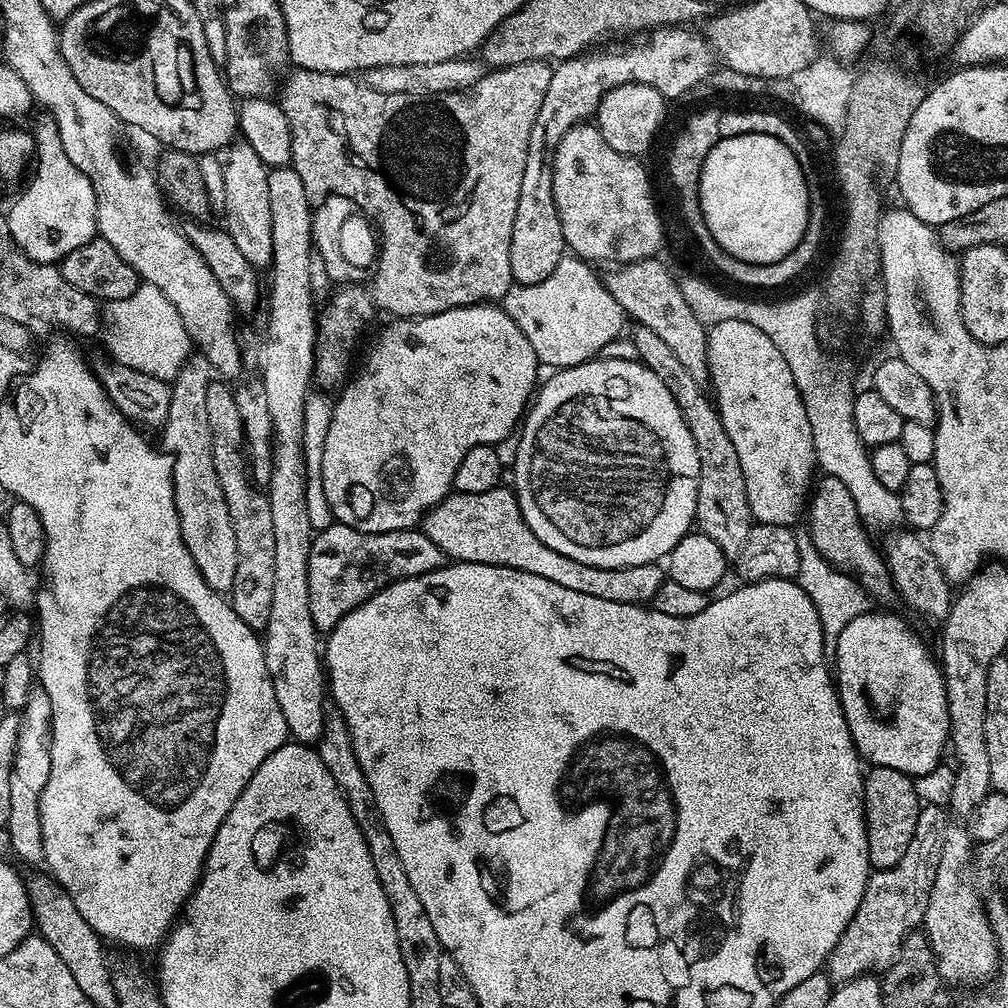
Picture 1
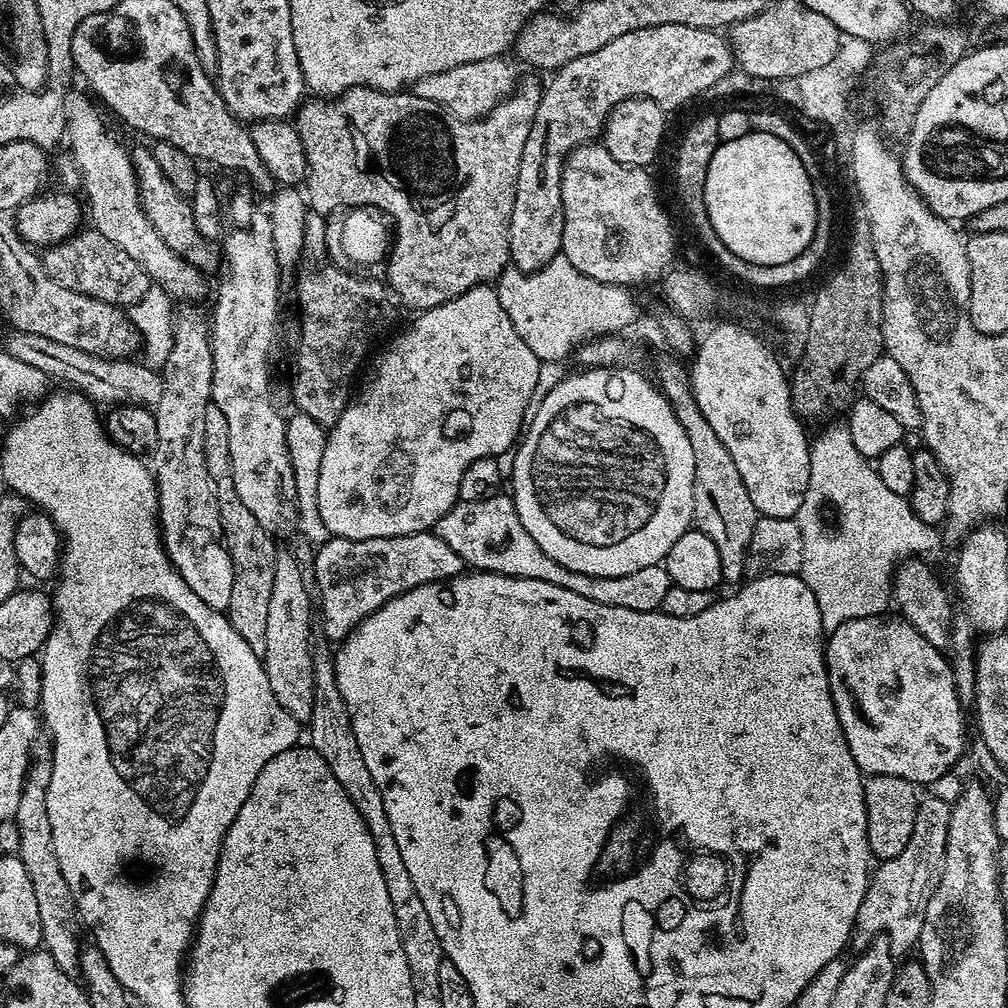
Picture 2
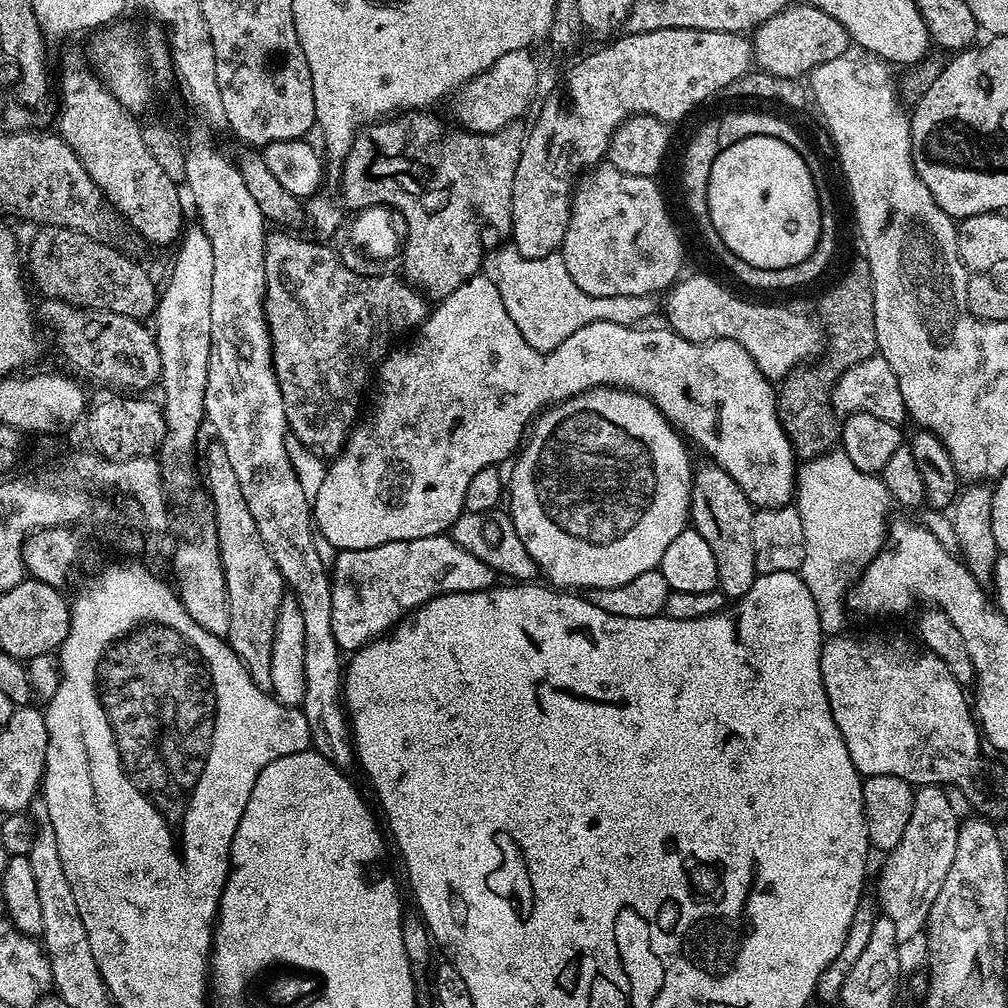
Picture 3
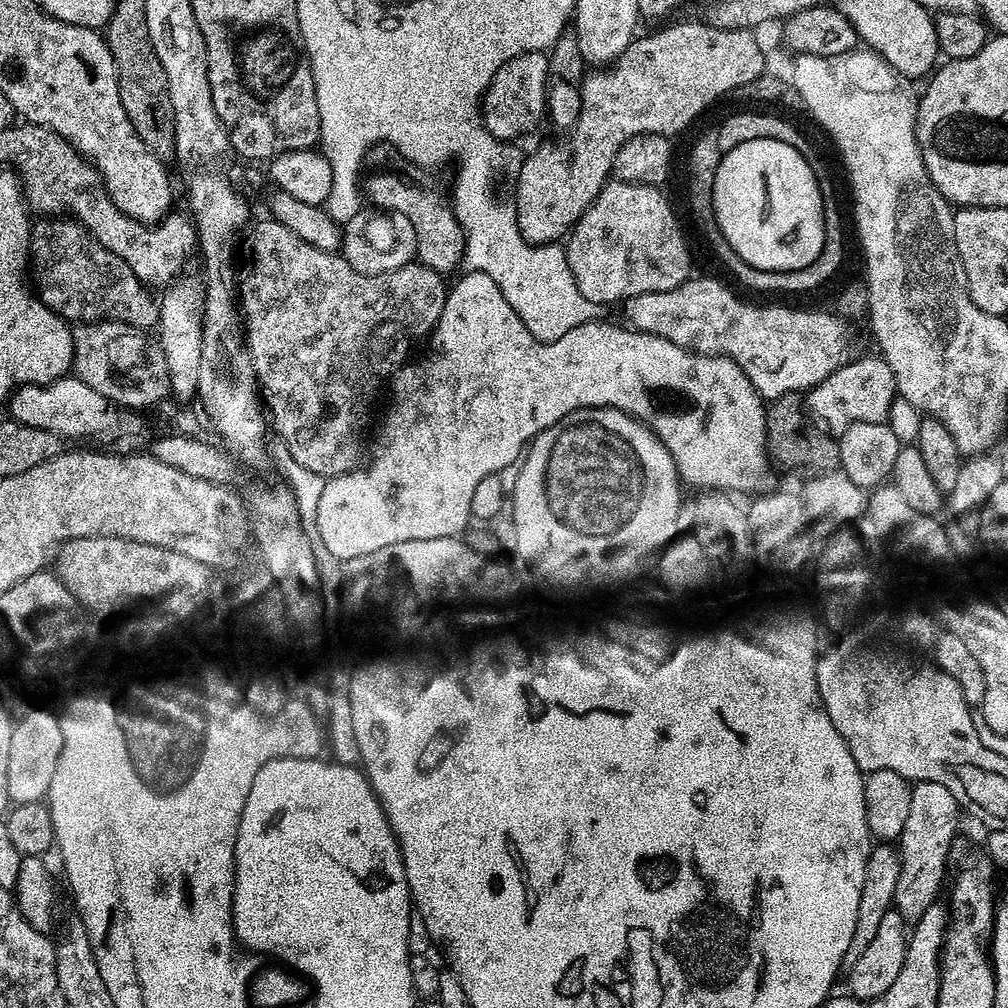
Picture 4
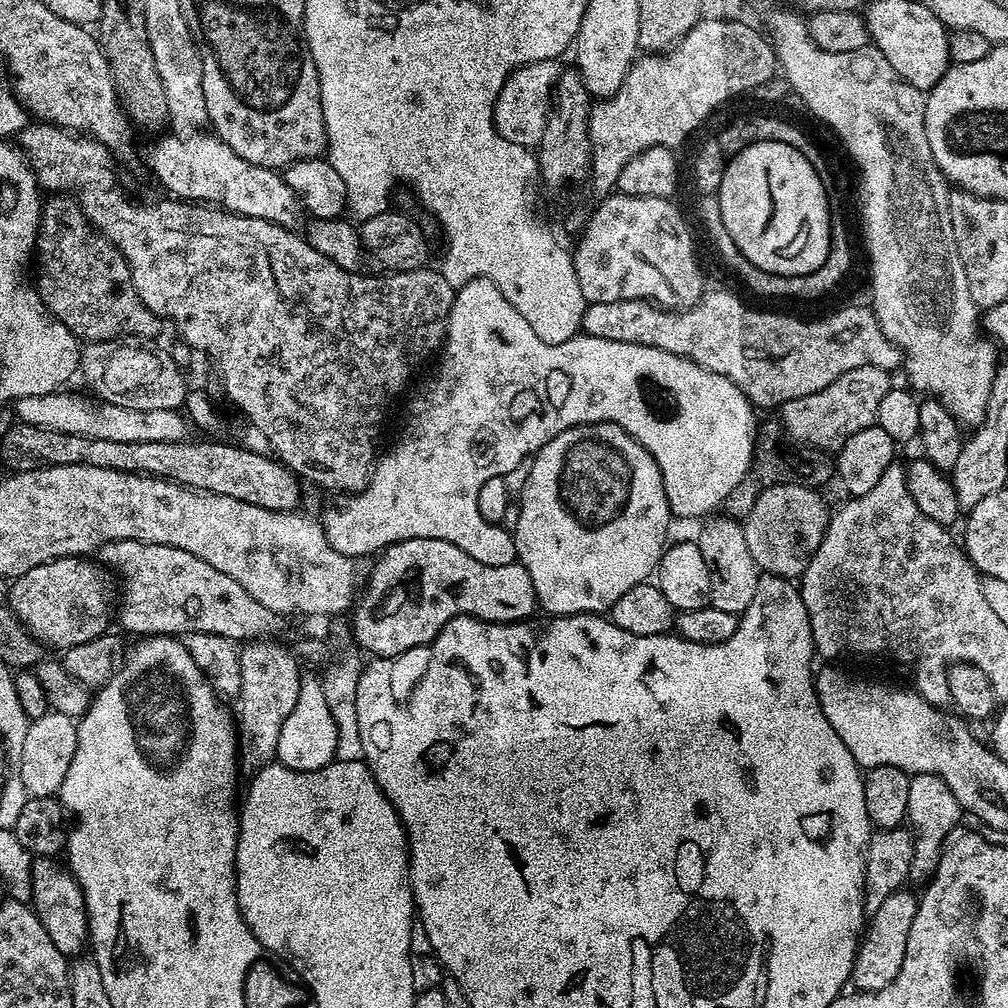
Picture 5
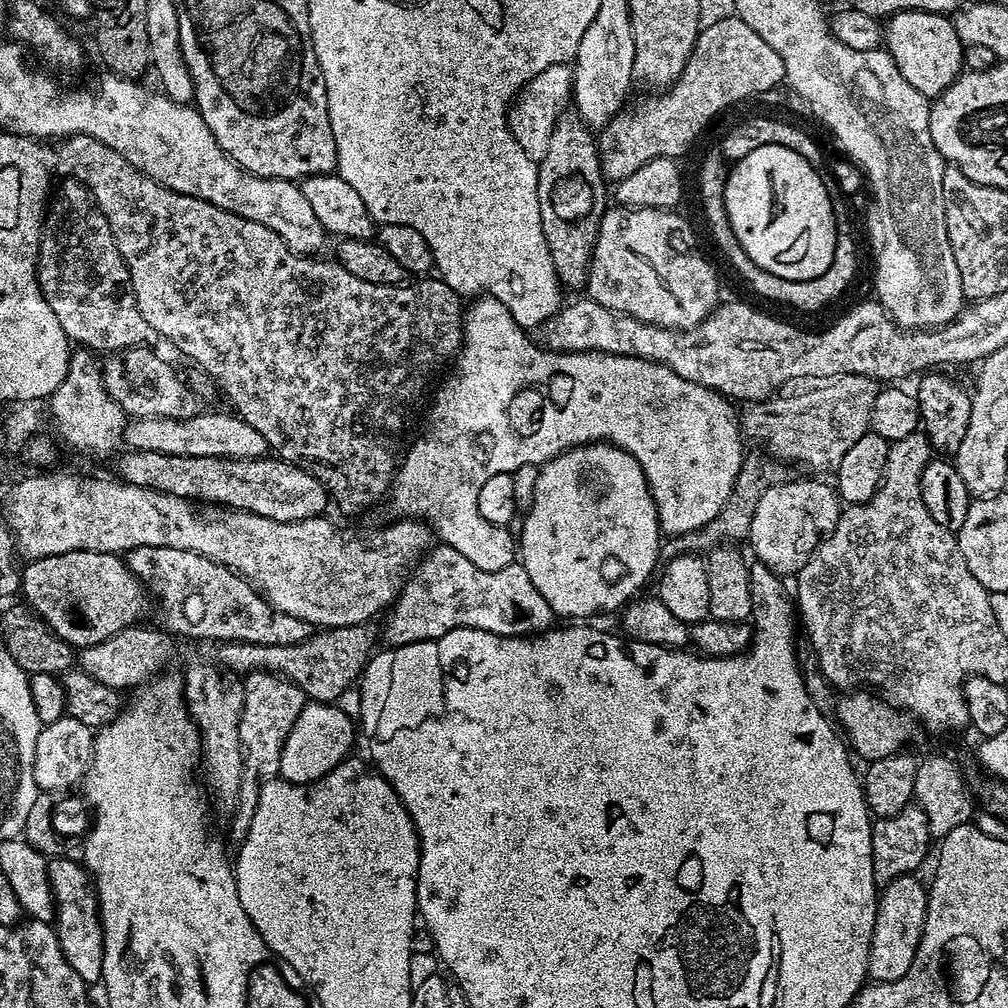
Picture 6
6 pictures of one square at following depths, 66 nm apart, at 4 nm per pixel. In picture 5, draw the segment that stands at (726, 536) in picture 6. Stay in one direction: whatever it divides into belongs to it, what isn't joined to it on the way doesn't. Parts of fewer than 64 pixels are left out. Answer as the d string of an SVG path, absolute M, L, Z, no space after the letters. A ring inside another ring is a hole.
M772 418L759 425L756 433L756 449L752 455L752 465L746 474L746 478L742 478L742 482L738 482L738 486L734 486L734 490L730 490L726 501L727 515L733 520L743 522L750 514L750 510L754 510L754 502L758 498L758 494L763 488L770 486L778 486L779 484L797 484L798 486L806 486L807 488L823 489L823 484L834 476L834 460L829 453L820 451L819 448L810 448L807 446L797 450L789 444L785 433L782 431L782 425L779 419Z

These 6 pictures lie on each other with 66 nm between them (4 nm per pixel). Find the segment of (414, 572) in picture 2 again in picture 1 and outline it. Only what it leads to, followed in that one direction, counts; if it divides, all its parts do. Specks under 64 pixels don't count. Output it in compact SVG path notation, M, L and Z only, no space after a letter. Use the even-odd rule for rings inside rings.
M334 522L328 529L313 535L308 559L310 614L316 623L316 631L321 634L332 632L346 614L365 604L388 584L433 572L444 567L445 563L444 552L426 538L423 530L363 532Z

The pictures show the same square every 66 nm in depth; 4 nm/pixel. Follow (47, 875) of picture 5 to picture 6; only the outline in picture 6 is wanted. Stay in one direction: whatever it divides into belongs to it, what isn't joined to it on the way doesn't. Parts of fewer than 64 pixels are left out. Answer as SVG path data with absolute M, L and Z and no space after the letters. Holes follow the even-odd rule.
M61 854L48 860L48 887L52 890L54 901L54 927L56 936L60 939L60 949L70 962L70 966L80 977L84 979L85 985L93 986L101 983L102 974L102 954L104 953L104 931L100 925L100 908L96 904L96 894L92 877L88 874L88 869L84 867L79 859L67 860L67 855Z

